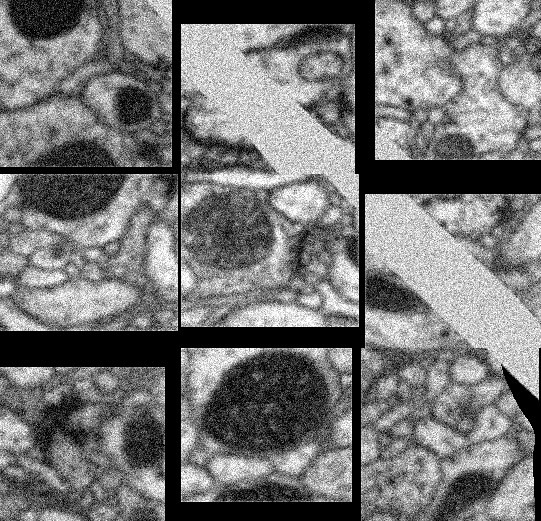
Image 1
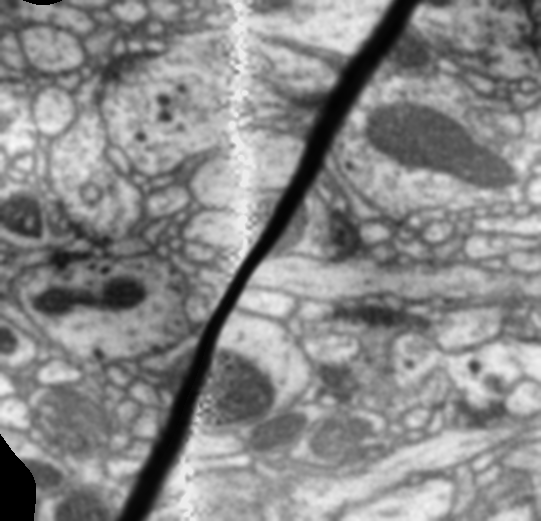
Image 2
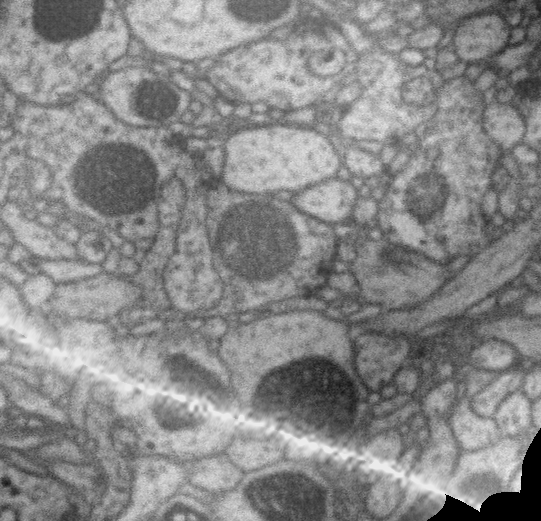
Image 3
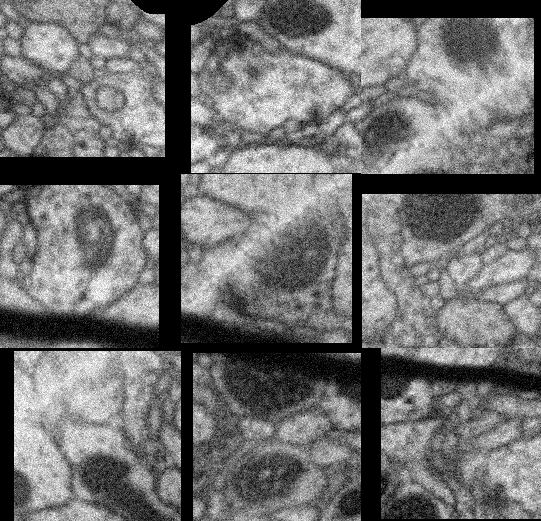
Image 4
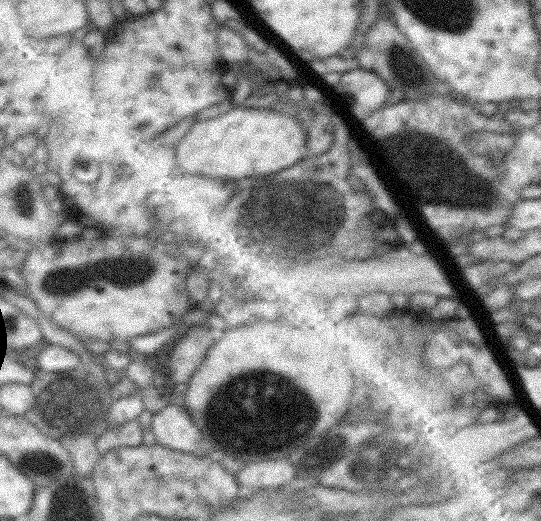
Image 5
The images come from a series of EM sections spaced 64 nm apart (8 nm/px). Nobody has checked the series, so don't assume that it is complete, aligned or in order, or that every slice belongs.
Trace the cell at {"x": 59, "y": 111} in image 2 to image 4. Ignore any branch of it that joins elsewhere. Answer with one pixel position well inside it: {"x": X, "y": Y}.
{"x": 25, "y": 134}

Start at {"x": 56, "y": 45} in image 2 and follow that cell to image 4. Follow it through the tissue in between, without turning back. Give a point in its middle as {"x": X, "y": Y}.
{"x": 50, "y": 46}

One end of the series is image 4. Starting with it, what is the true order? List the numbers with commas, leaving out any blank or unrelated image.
4, 3, 1, 5, 2

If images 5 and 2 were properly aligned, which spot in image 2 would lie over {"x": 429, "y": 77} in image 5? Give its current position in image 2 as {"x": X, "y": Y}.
{"x": 424, "y": 52}

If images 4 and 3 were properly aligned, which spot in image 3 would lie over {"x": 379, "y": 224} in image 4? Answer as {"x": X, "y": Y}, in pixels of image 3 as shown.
{"x": 178, "y": 196}

